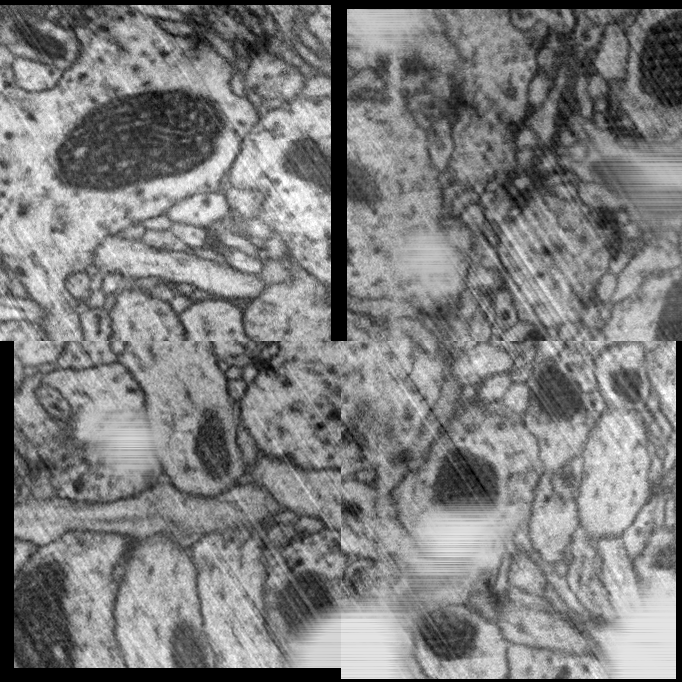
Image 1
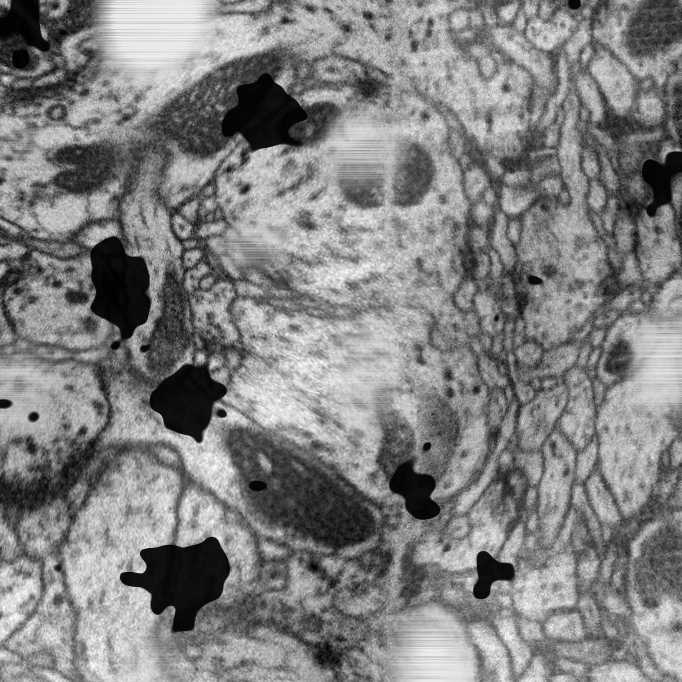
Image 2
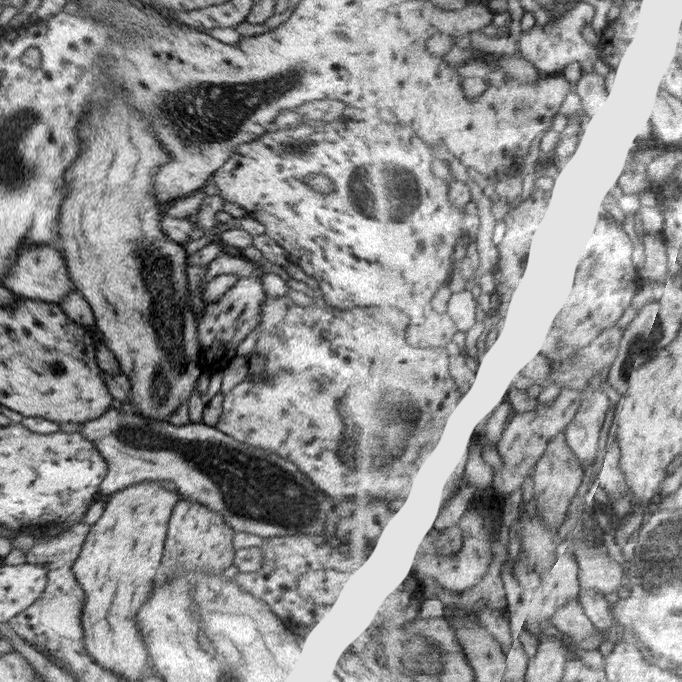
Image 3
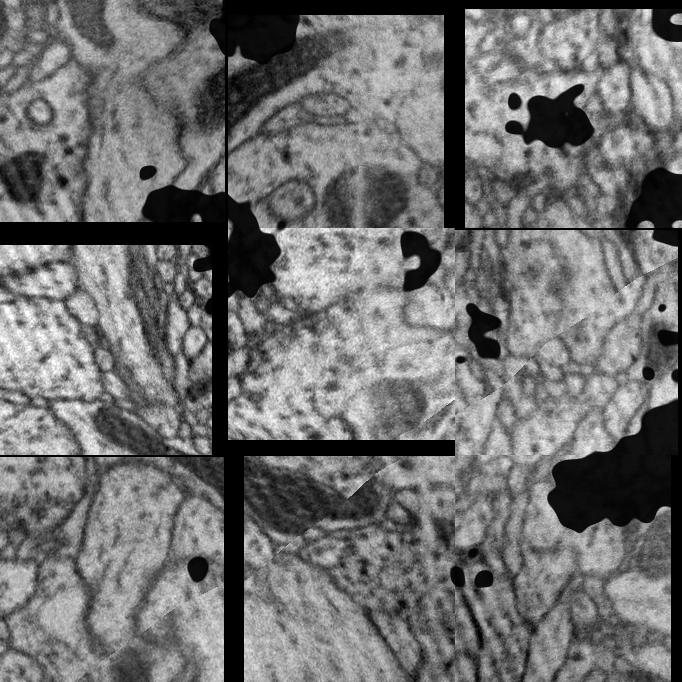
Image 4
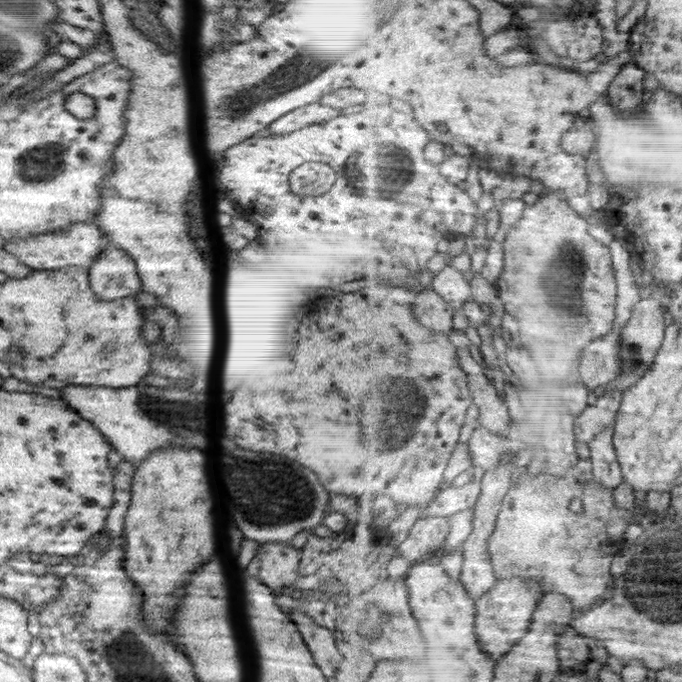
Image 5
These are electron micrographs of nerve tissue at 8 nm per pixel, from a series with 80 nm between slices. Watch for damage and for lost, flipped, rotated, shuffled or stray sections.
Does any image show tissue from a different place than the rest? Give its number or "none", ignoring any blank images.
none

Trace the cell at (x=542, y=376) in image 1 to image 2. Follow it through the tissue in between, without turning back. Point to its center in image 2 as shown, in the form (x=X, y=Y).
(x=580, y=418)

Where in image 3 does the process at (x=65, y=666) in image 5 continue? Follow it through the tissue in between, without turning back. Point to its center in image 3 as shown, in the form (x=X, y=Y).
(x=9, y=678)

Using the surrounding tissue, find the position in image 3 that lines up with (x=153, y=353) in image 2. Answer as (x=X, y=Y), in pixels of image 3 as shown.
(x=151, y=401)

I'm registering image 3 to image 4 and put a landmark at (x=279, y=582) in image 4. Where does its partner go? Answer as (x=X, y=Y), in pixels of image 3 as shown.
(x=207, y=596)

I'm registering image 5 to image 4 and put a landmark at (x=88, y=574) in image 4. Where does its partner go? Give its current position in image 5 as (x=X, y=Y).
(x=127, y=578)

